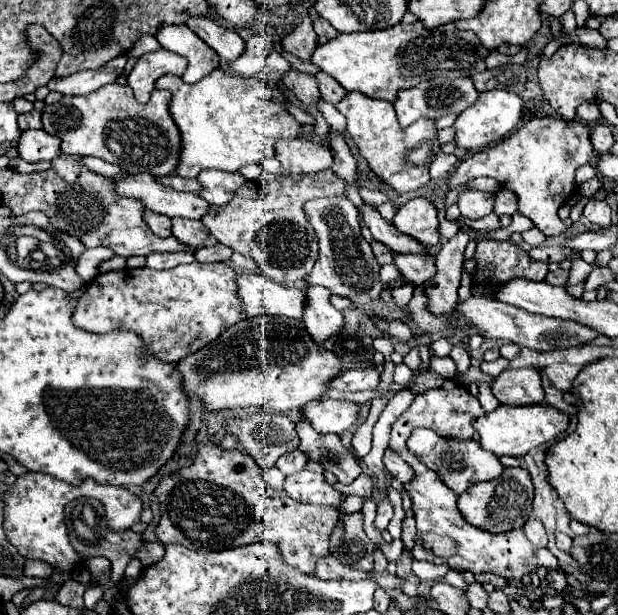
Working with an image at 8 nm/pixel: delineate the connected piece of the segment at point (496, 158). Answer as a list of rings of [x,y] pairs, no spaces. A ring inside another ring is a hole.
[[[535,117],[503,141],[483,151],[473,153],[449,175],[449,189],[469,183],[475,177],[493,177],[501,187],[517,195],[517,211],[529,217],[539,231],[547,237],[561,235],[567,225],[559,219],[557,211],[575,191],[573,173],[577,167],[585,165],[593,157],[593,147],[589,141],[589,129],[581,121],[565,121],[557,117]]]

